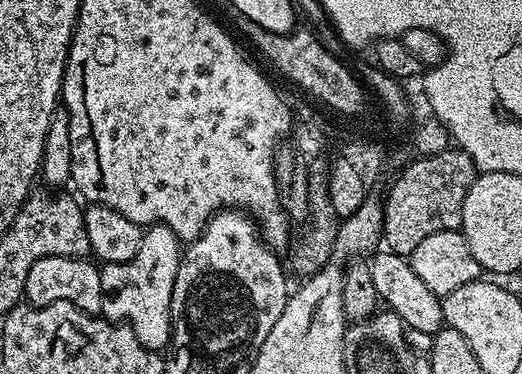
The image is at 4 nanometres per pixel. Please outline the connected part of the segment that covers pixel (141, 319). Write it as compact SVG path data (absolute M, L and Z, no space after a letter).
M165 225L144 229L142 247L138 255L126 263L104 265L102 279L102 307L100 313L113 323L128 325L147 349L164 351L172 340L172 296L174 279L182 256L182 242Z

